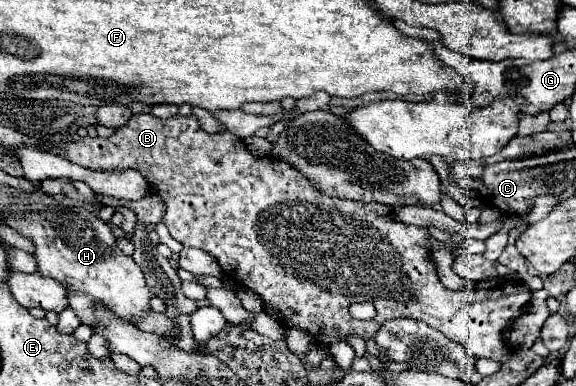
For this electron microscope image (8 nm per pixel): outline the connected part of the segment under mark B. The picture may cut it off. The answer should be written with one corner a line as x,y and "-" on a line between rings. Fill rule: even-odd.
133,114
131,120
109,138
85,136
75,142
61,140
59,144
45,144
57,146
61,158
89,170
133,168
141,172
153,192
163,200
163,222
175,240
187,248
199,248
211,254
231,280
259,294
267,314
277,314
285,328
289,328
291,318
293,328
305,330
325,346
347,342
351,336
371,340
385,320
405,316
423,320
451,340
461,342
475,358
489,358
503,364
513,352
507,334
515,326
515,320
525,314
531,302
531,288
511,278
479,282
463,290
439,286
441,280
429,258
431,234
427,228
397,220
395,206
323,196
297,168
291,168
291,164
277,158
253,156
243,140
231,132
207,134
193,114
177,114
167,120
153,114
-
351,302
371,302
377,316
367,322
351,318

